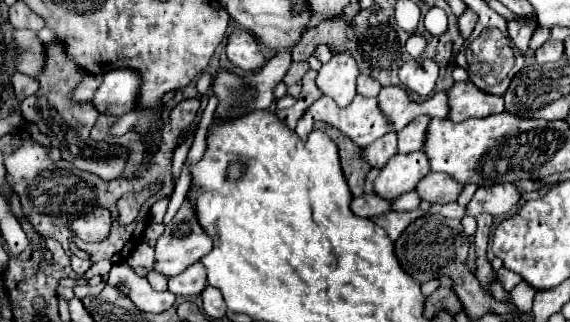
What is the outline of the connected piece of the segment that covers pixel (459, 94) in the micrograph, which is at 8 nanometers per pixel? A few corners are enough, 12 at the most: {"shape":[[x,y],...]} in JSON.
{"shape":[[471,82],[447,90],[447,118],[487,118],[505,110]]}

